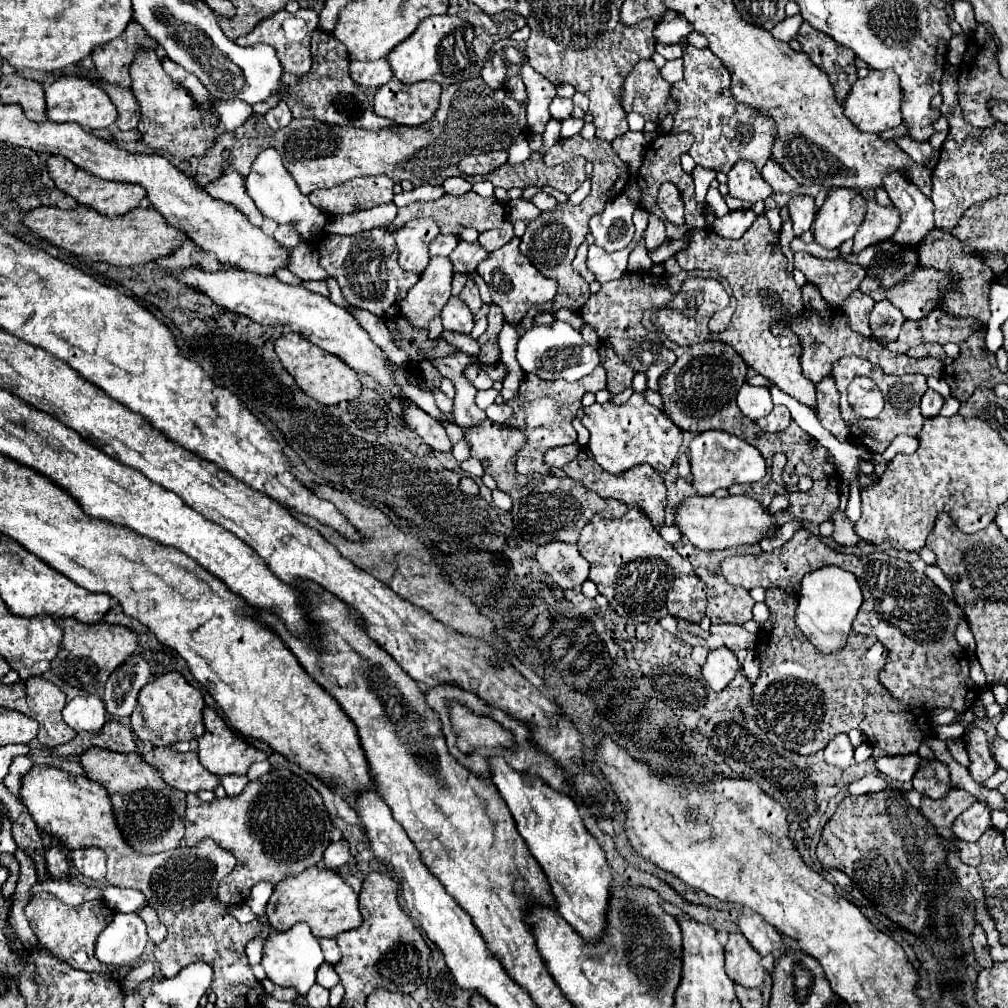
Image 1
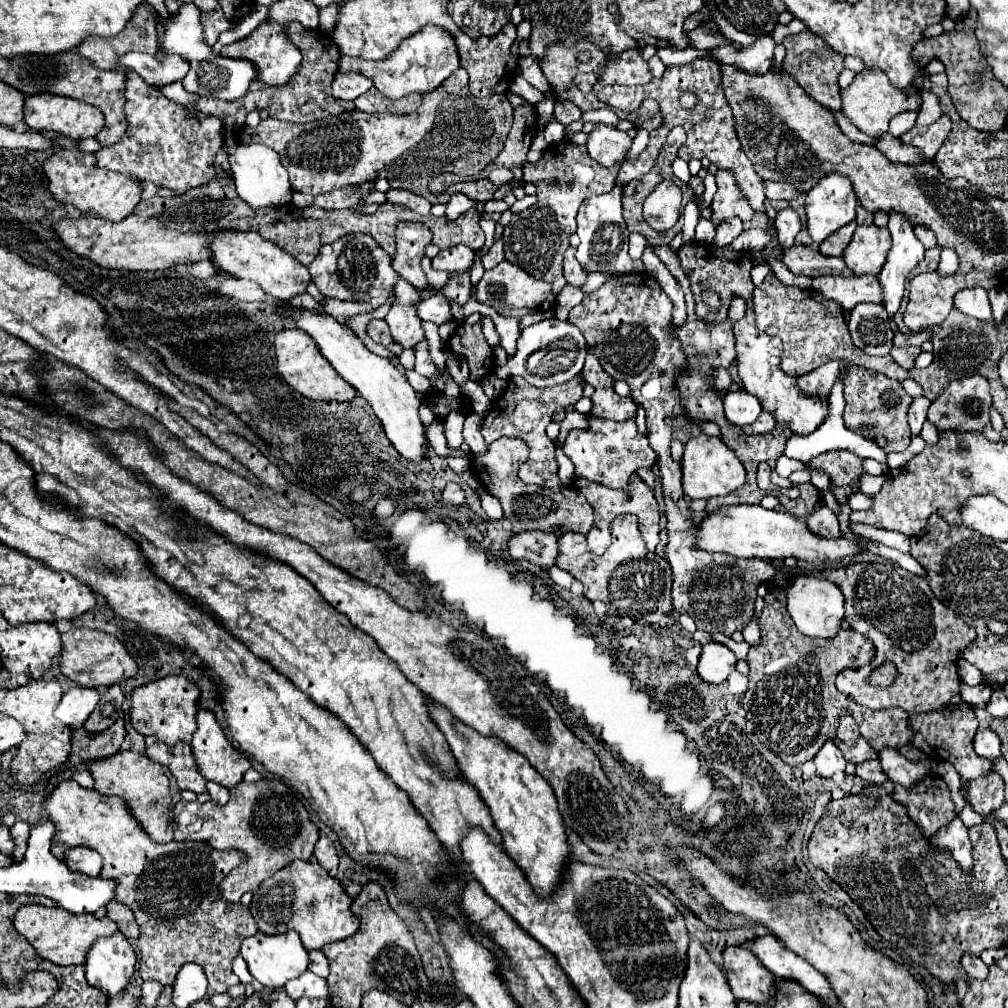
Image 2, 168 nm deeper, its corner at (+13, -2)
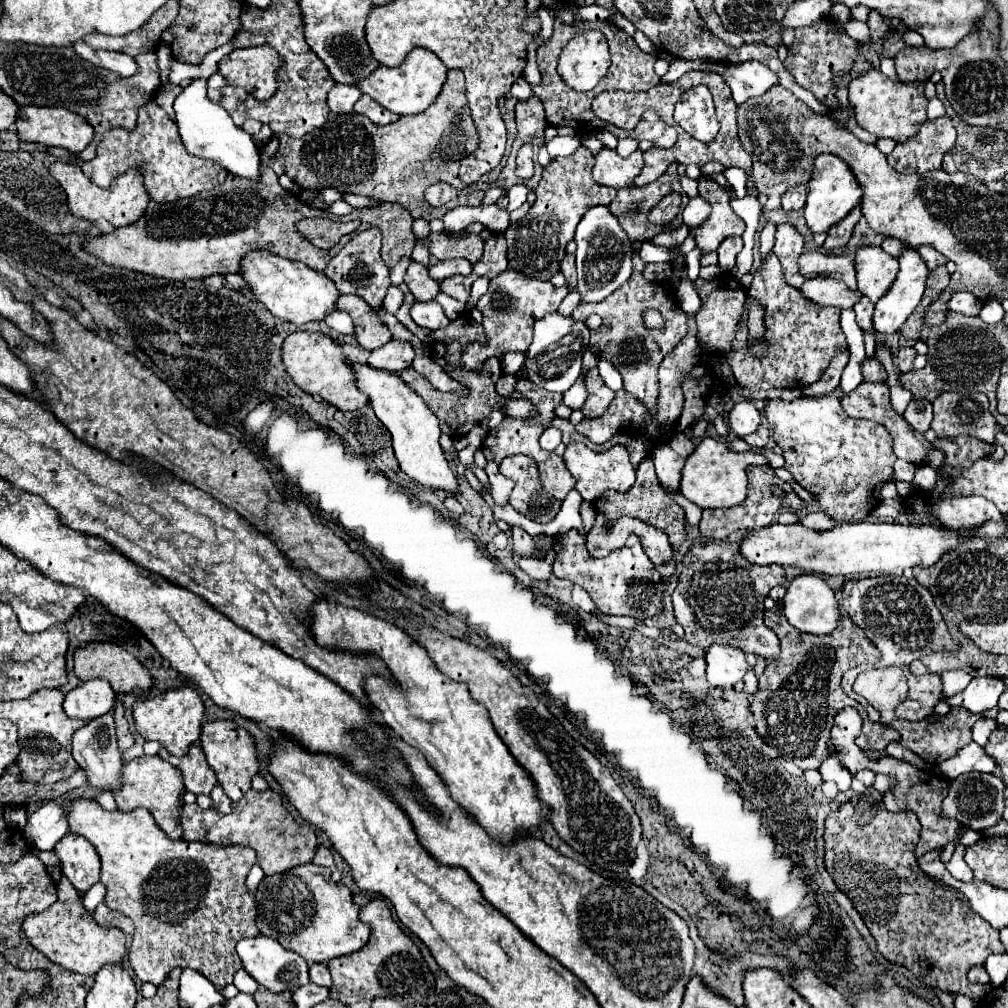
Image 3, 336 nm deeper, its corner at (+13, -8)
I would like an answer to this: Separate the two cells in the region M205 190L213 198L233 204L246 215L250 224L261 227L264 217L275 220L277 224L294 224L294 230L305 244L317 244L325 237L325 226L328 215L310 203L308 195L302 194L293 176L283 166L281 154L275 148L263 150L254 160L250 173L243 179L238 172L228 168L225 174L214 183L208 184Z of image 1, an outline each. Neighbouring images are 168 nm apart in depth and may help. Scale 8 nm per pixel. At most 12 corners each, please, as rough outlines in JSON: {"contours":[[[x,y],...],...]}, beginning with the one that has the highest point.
{"contours":[[[275,148],[244,183],[264,217],[294,224],[305,244],[323,240],[328,215],[300,192]],[[228,168],[205,190],[233,204],[250,224],[261,227],[264,216],[246,193],[243,176]]]}

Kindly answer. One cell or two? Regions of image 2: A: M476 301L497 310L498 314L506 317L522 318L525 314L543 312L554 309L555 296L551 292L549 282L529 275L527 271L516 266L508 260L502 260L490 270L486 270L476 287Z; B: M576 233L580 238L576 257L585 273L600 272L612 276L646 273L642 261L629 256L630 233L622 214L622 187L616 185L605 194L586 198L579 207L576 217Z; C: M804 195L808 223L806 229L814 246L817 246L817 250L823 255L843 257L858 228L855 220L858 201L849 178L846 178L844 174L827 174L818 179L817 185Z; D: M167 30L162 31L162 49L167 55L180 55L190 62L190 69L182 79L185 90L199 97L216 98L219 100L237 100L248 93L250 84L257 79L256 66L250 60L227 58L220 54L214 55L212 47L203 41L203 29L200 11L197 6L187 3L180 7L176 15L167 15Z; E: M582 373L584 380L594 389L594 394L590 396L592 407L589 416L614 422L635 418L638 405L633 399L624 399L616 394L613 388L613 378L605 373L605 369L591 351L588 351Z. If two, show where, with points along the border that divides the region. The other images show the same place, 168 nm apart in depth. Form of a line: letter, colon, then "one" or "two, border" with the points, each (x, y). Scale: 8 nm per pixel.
A: one
B: one
C: two, border (854, 220), (852, 219), (833, 231), (817, 246)
D: one
E: one

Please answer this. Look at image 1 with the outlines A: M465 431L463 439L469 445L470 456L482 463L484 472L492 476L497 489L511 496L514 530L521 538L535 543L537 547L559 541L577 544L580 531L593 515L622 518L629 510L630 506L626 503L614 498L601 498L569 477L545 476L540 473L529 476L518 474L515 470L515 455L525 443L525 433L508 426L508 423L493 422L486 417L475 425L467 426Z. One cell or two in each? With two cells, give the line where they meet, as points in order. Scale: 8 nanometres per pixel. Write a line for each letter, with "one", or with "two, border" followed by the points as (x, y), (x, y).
A: one

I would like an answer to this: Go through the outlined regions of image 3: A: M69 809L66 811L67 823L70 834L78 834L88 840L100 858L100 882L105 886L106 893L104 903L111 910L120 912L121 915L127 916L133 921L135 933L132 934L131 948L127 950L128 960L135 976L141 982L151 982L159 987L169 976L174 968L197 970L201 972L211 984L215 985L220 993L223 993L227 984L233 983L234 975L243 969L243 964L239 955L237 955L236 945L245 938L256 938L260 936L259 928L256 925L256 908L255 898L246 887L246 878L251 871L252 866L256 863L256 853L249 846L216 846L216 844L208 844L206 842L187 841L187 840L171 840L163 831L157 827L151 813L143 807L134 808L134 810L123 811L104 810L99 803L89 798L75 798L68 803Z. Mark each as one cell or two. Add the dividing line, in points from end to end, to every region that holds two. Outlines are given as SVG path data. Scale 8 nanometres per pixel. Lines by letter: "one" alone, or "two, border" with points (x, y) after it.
A: one

